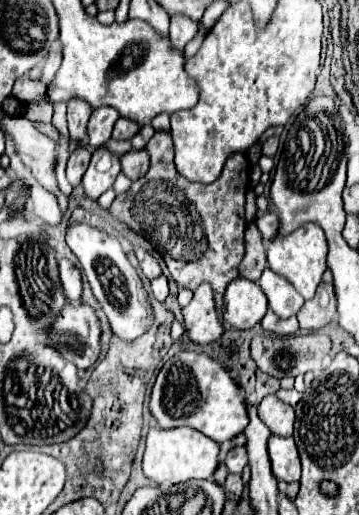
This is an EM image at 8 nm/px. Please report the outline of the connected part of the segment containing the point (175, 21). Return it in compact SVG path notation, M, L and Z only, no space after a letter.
M171 16L171 38L175 38L175 48L183 50L199 32L199 24L185 16Z

